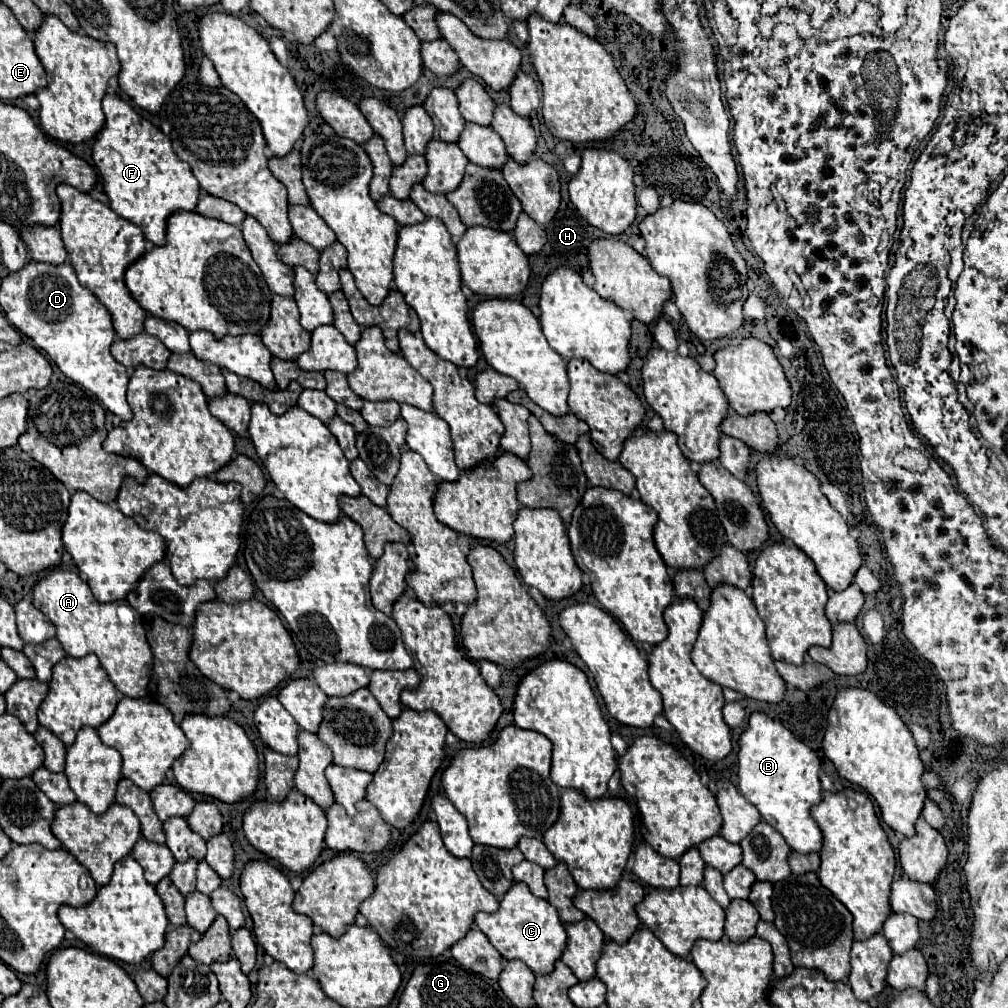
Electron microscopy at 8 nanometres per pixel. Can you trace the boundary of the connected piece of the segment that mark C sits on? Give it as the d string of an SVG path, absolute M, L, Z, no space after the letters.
M513 883L511 889L501 897L495 913L477 913L475 925L487 935L487 939L505 959L521 959L535 975L545 975L549 969L553 969L553 961L561 957L567 941L557 909L549 905L549 901L535 897L525 883Z

